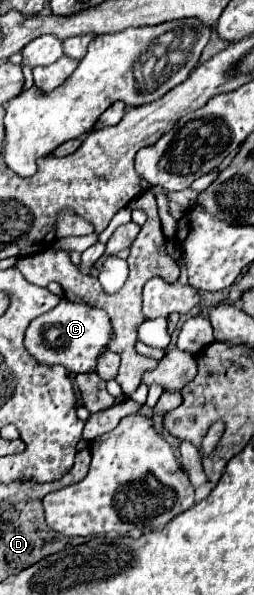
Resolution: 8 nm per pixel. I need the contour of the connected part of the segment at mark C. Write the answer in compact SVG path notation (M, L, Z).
M62 297L54 309L36 317L30 323L24 345L30 351L30 355L34 355L40 363L64 365L70 373L86 373L96 371L98 355L102 355L112 337L114 329L106 311L90 307L86 303L74 303Z

